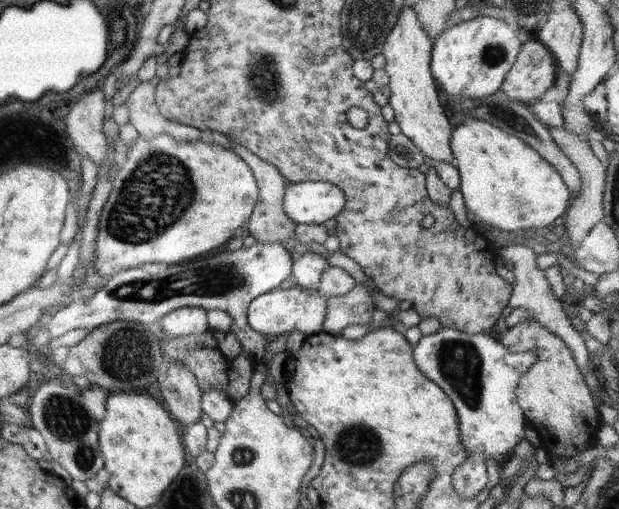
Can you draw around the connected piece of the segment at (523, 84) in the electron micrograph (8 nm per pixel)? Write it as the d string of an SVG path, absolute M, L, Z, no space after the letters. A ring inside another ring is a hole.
M532 39L521 45L500 90L516 102L529 104L555 85L557 74L557 60L552 52L538 39Z

